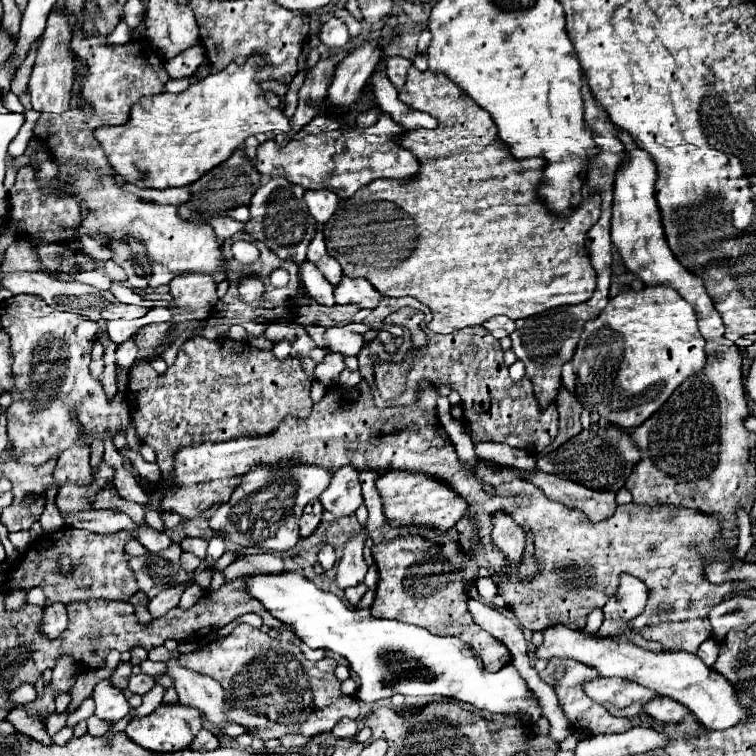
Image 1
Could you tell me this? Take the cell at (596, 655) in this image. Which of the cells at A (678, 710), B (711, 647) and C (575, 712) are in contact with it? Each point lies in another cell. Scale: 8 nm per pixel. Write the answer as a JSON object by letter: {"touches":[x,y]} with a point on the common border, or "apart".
{"A":{"touches":[676,701]},"B":{"touches":[703,660]},"C":{"touches":[577,661]}}

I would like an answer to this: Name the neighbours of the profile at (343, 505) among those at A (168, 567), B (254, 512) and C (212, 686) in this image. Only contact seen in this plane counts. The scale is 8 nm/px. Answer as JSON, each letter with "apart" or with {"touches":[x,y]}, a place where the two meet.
{"A":"apart","B":{"touches":[327,486]},"C":"apart"}

